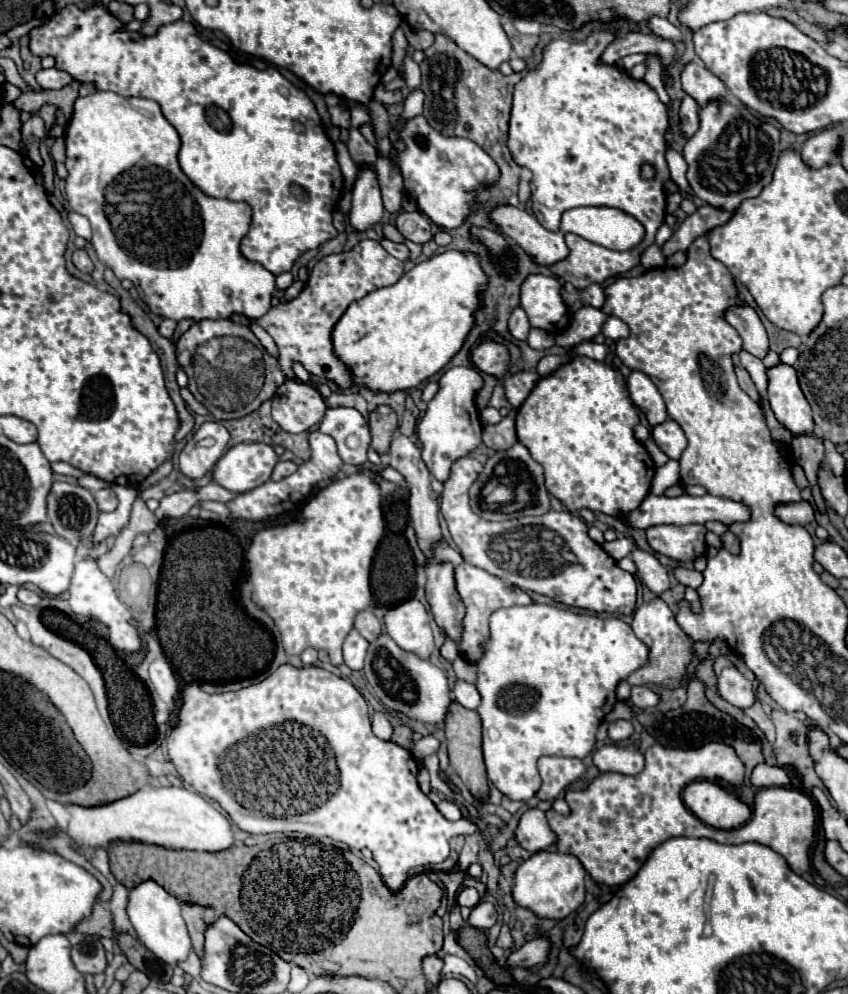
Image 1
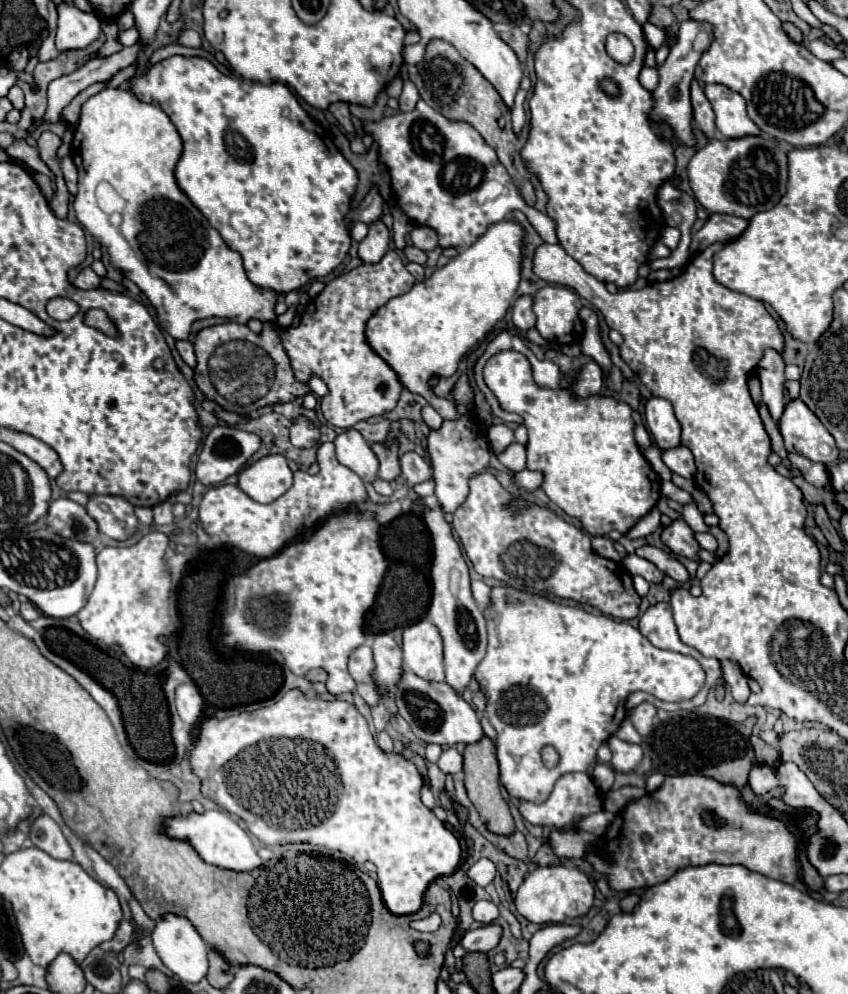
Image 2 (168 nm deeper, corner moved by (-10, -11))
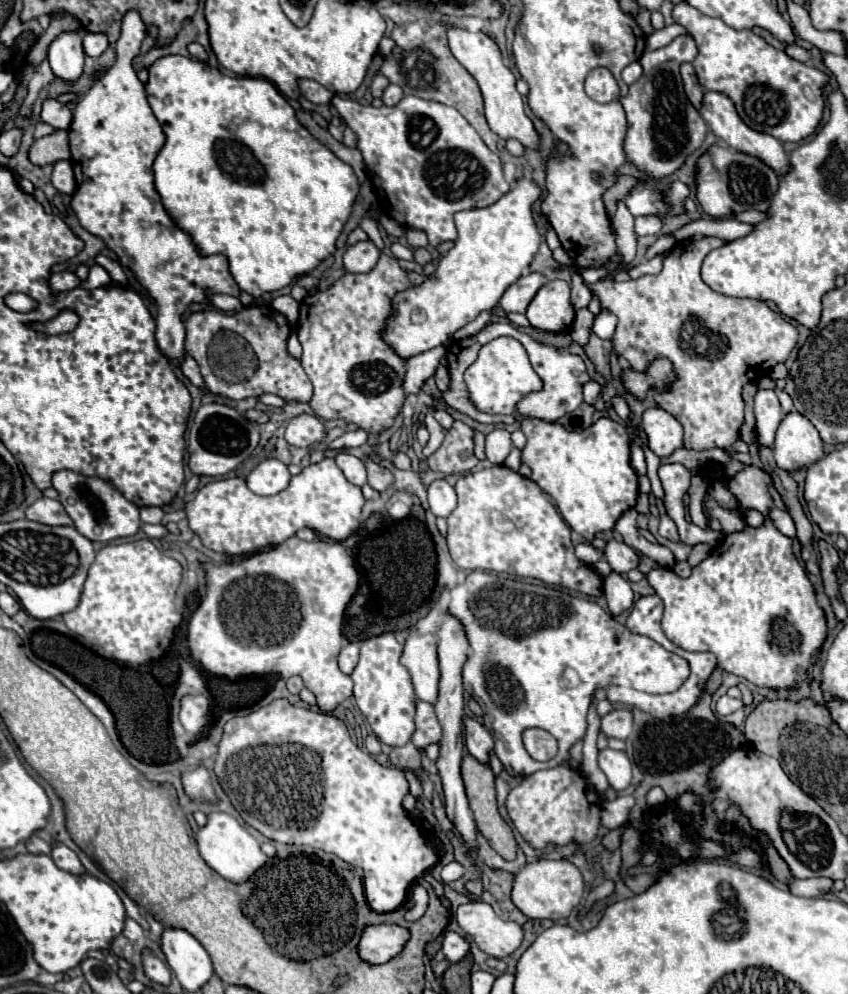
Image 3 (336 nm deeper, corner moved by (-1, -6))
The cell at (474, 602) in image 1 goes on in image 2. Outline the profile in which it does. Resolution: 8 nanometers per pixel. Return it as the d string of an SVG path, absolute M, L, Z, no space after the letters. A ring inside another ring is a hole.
M471 581L471 589L473 589L473 597L479 607L487 607L491 603L491 599L489 599L491 587L485 585L485 581Z

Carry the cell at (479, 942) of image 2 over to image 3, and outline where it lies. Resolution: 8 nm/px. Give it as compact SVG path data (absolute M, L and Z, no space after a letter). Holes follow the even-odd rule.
M446 932L444 942L442 942L442 950L444 950L448 962L458 962L468 954L470 944L466 942L464 936L460 936L456 932Z

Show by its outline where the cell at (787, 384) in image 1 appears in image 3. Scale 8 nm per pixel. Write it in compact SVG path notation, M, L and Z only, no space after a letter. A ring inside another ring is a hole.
M788 412L778 426L774 442L776 464L788 472L810 466L824 456L824 442L818 430L800 412Z

